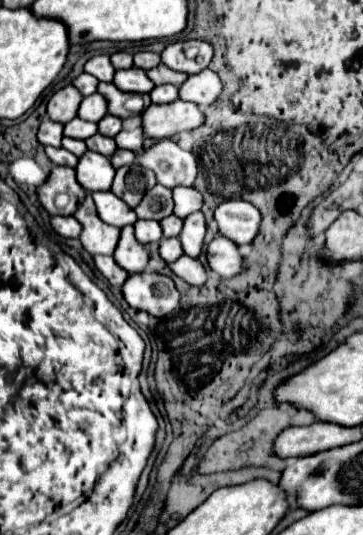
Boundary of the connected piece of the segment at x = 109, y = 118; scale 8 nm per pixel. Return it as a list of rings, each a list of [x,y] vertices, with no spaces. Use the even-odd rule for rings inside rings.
[[[106,114],[100,122],[98,122],[98,132],[102,136],[116,136],[118,132],[122,130],[122,120],[112,116],[112,114]]]

